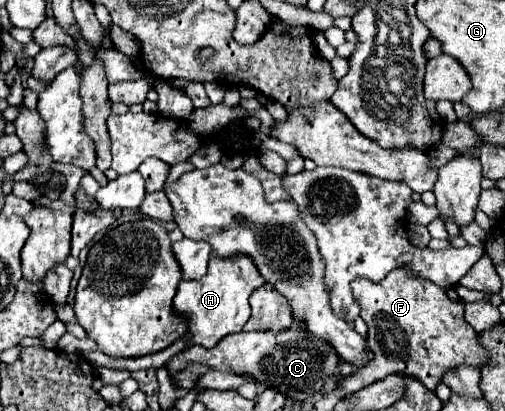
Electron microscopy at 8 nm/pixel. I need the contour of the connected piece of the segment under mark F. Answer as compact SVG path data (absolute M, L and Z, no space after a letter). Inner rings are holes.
M408 267L390 271L380 283L364 277L354 279L352 293L362 307L360 317L368 325L368 347L372 347L376 359L346 379L344 395L352 395L362 387L380 381L392 371L410 375L434 391L446 369L462 363L480 367L484 359L488 359L478 345L478 335L474 335L474 329L464 321L464 305L450 301L444 287L416 277Z

